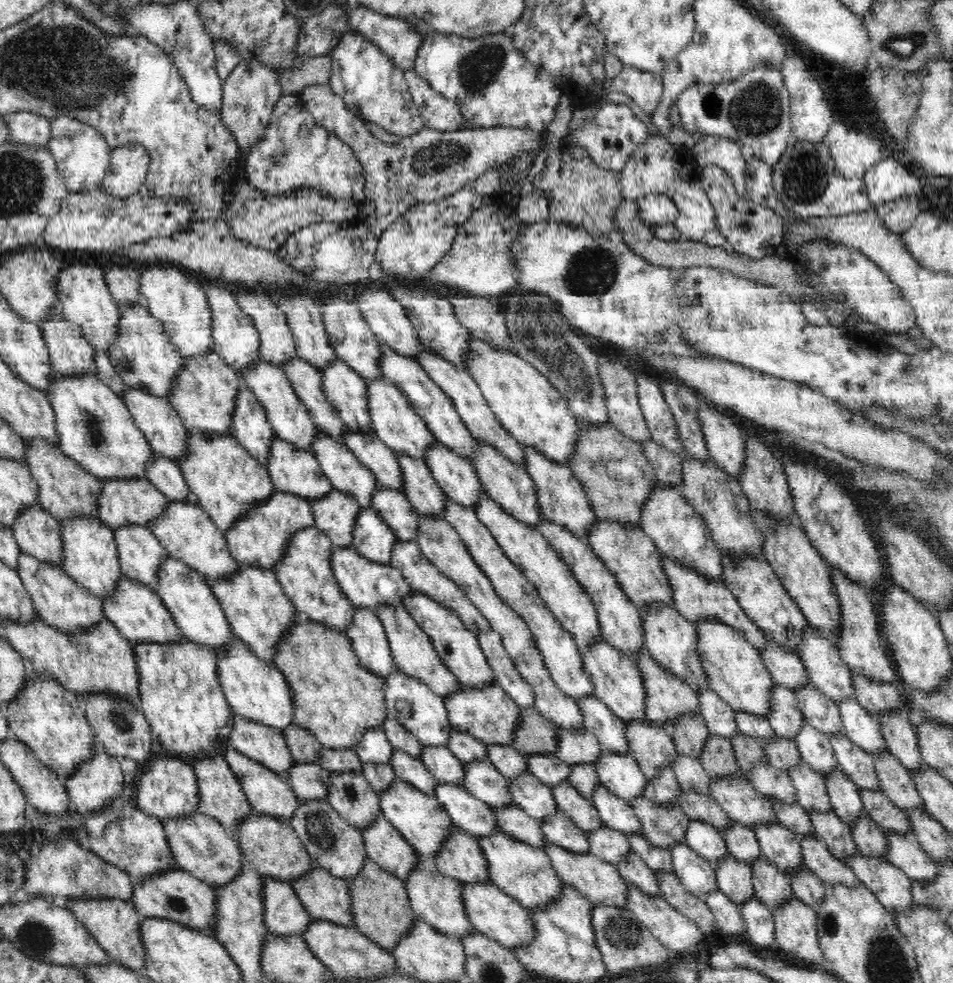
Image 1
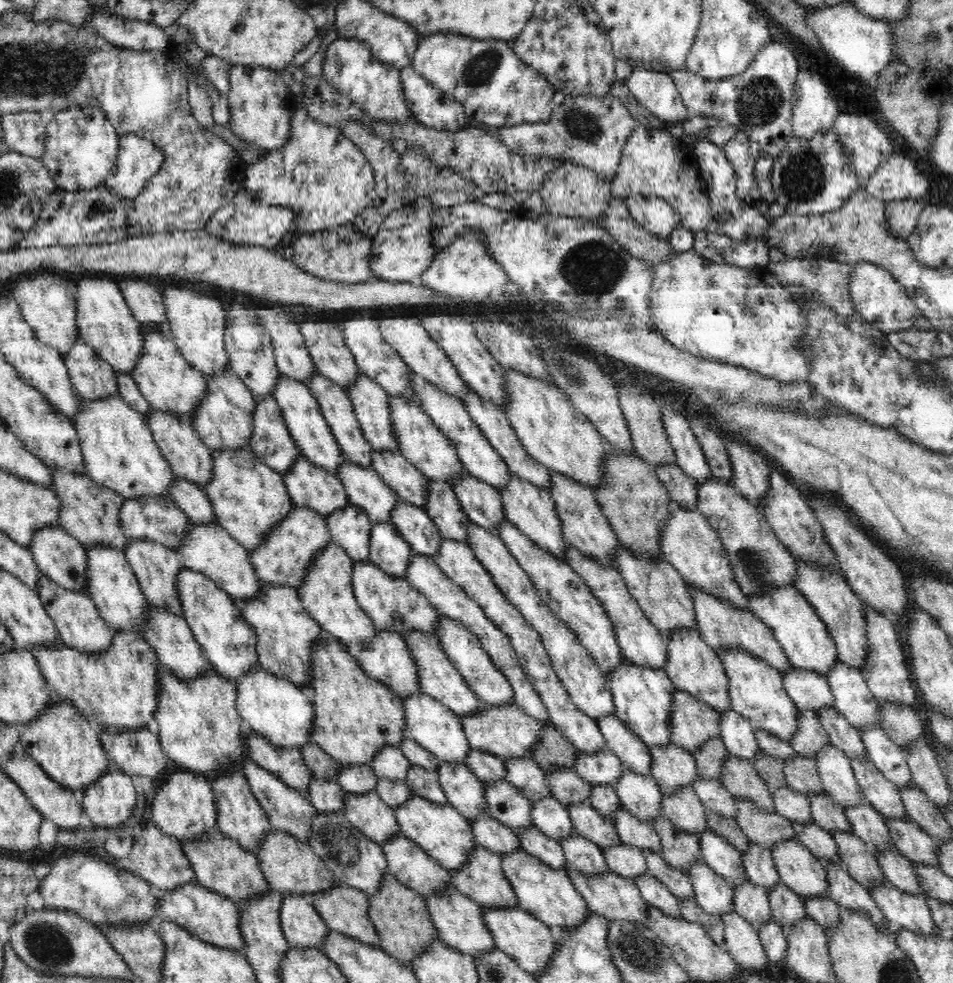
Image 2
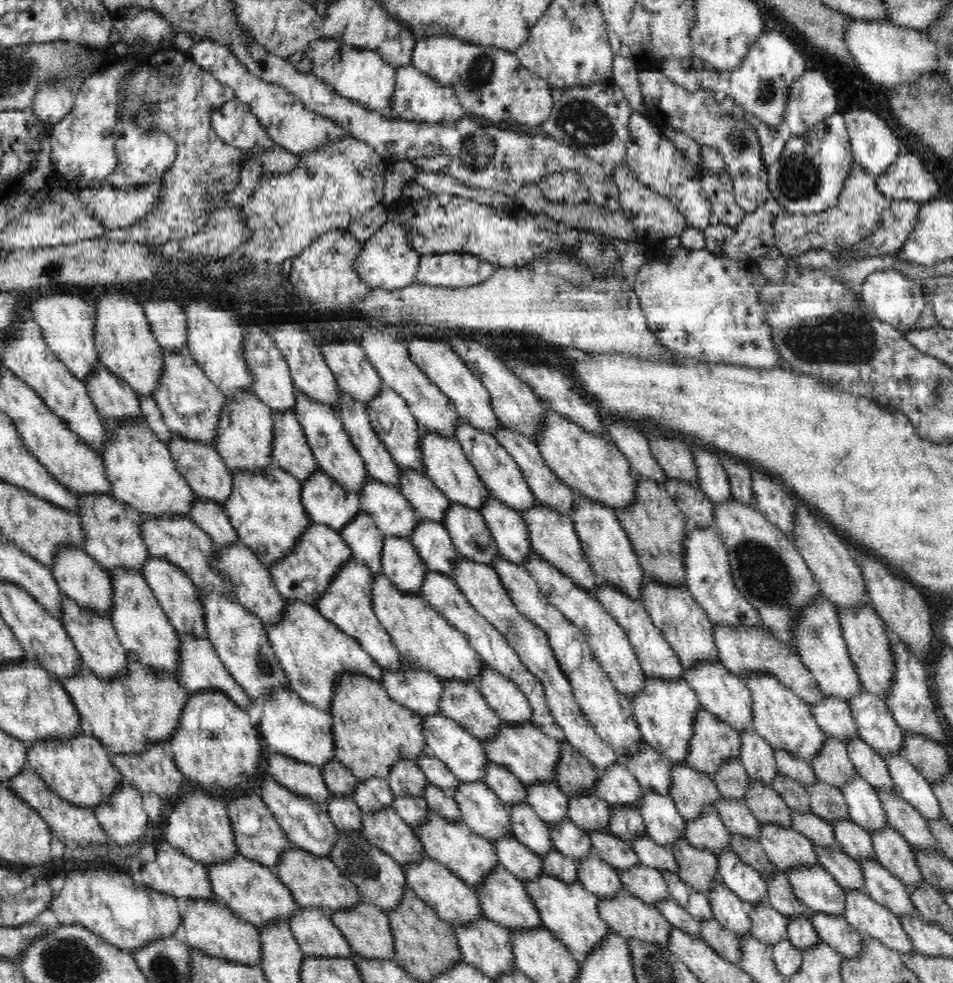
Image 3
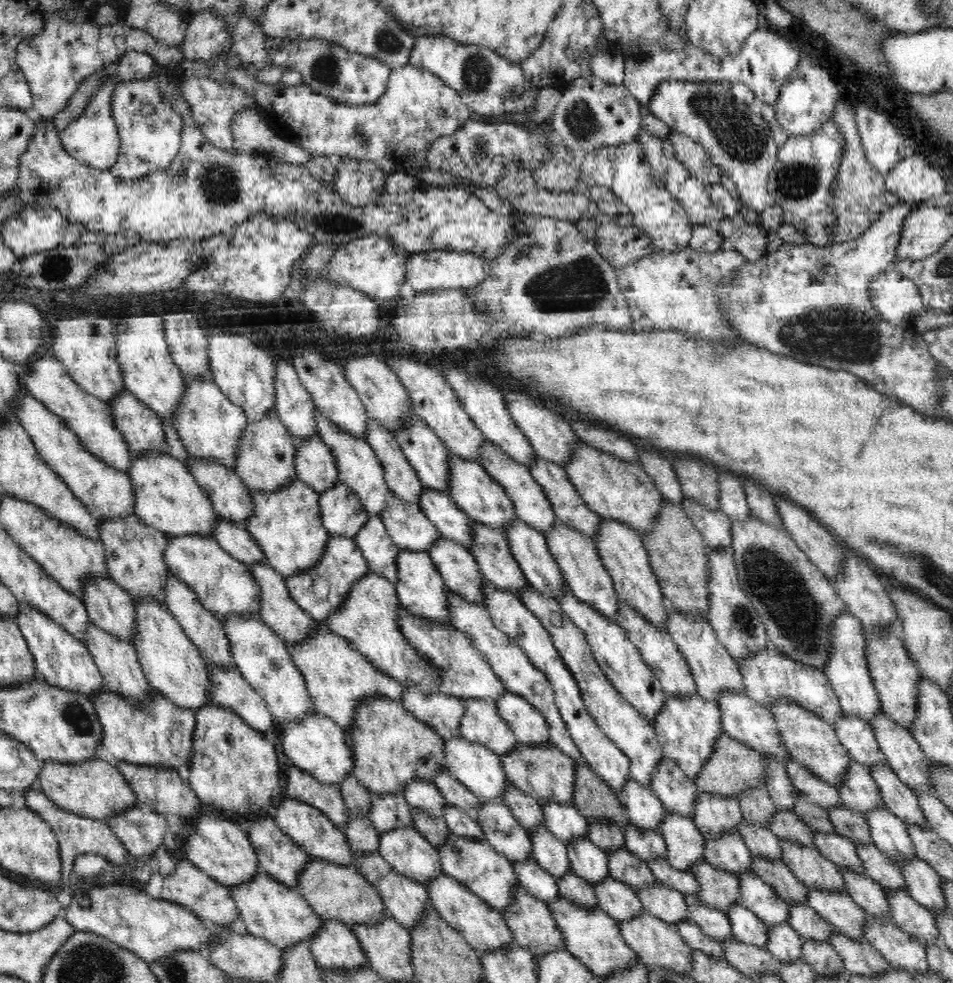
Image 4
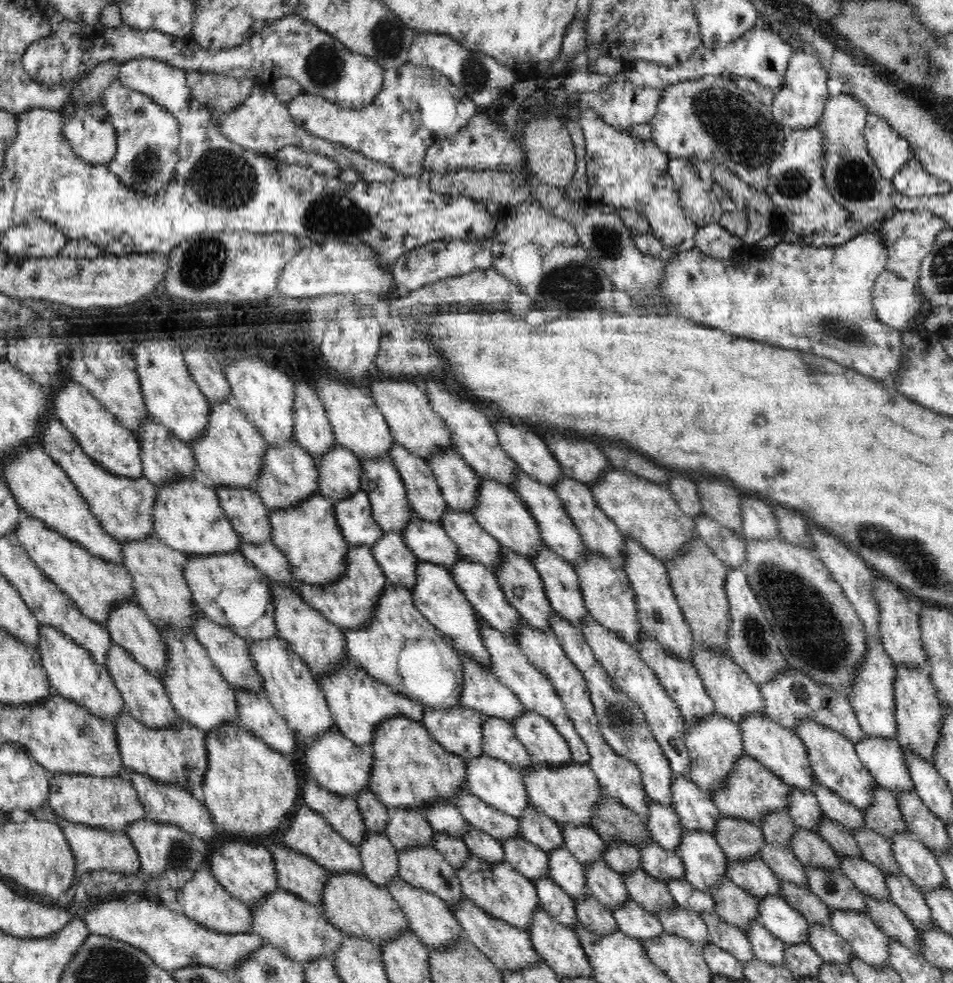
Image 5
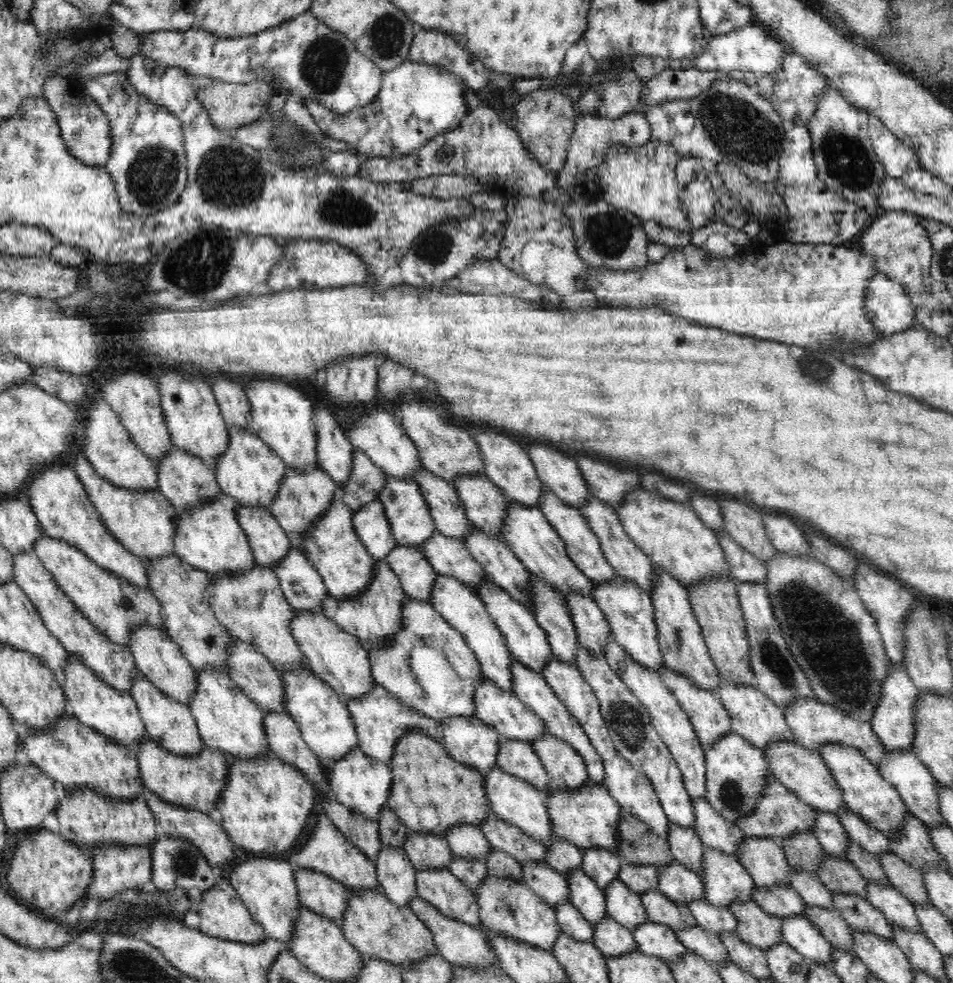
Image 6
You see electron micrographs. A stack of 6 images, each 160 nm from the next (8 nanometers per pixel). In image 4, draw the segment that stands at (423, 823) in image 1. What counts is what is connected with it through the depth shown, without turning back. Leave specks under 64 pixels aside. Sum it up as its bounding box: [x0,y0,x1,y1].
[437,831,520,912]

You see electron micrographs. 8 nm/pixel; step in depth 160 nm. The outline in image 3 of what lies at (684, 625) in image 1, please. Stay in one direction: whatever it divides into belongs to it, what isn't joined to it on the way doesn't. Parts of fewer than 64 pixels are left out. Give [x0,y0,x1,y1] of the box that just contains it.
[683,659,754,732]

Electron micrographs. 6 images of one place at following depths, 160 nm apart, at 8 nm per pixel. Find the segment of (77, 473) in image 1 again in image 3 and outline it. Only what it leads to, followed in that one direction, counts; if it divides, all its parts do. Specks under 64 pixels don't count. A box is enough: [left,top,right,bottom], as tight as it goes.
[77,493,150,572]

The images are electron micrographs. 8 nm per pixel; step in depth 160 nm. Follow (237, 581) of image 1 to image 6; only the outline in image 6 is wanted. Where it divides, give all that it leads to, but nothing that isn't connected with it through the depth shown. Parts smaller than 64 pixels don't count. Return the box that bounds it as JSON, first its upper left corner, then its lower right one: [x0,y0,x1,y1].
[344,683,444,764]

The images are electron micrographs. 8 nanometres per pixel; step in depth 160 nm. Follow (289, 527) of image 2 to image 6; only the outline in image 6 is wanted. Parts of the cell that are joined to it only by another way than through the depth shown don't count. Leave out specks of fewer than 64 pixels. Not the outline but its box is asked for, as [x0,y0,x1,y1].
[321,559,405,650]

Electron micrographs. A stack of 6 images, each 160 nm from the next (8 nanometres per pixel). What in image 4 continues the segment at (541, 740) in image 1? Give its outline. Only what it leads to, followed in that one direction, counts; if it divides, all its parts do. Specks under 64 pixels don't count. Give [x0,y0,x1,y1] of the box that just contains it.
[572,761,630,829]

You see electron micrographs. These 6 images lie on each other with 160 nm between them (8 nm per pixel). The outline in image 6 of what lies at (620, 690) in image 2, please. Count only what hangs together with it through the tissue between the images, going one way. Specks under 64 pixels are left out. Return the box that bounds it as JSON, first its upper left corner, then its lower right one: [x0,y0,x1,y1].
[705,729,772,822]

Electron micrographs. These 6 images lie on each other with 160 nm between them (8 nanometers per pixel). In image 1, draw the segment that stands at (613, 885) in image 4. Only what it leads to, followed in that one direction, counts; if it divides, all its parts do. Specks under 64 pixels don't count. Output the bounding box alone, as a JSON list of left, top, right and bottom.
[542,811,590,854]

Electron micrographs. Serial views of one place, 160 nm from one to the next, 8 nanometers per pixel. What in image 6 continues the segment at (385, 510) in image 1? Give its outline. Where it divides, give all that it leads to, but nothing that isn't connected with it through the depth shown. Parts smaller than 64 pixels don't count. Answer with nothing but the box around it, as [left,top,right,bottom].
[475,578,554,673]

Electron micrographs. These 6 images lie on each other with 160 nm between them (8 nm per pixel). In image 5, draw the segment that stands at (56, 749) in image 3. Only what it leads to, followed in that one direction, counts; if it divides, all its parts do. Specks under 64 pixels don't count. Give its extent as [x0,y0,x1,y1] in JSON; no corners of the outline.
[49,774,145,835]

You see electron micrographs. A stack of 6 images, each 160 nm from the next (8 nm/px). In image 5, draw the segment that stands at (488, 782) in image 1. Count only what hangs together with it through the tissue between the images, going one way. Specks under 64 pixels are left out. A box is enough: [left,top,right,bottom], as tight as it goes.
[548,847,588,901]

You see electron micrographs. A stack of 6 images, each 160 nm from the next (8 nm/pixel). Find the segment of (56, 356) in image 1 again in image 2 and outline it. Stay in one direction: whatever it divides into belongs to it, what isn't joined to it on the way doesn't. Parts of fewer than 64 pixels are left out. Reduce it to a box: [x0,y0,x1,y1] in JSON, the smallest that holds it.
[61,338,119,401]

